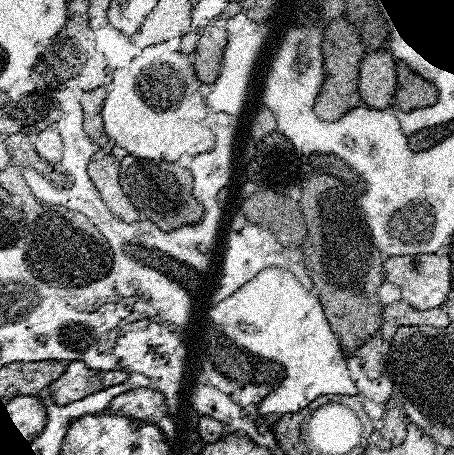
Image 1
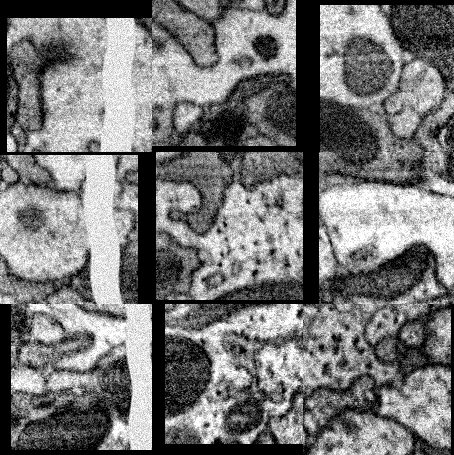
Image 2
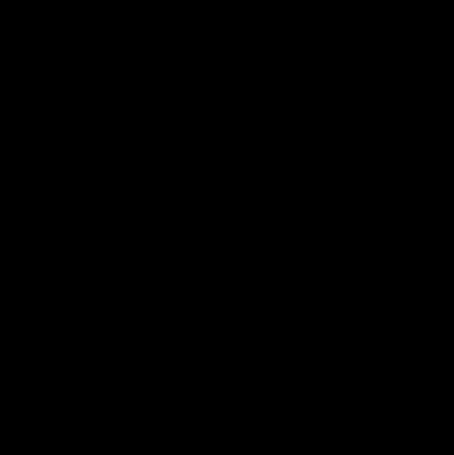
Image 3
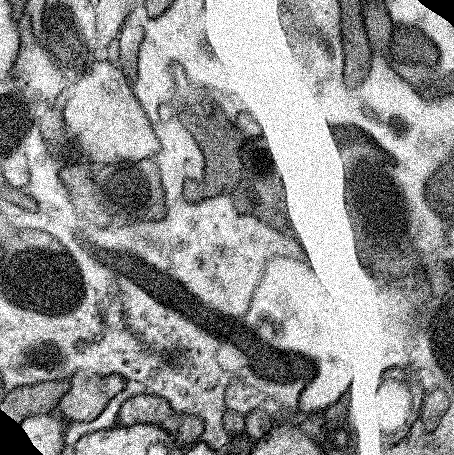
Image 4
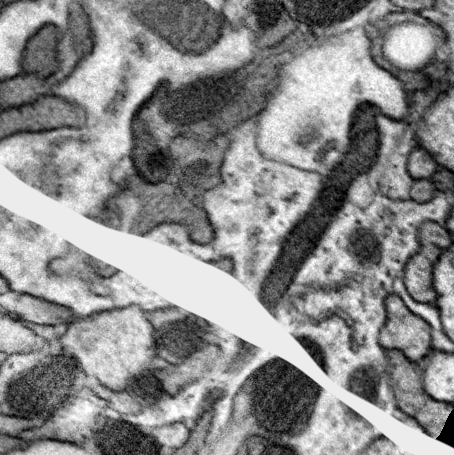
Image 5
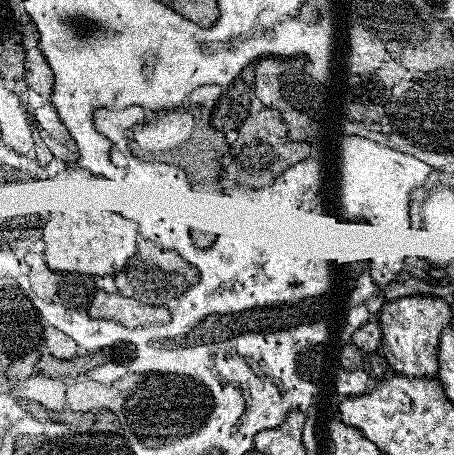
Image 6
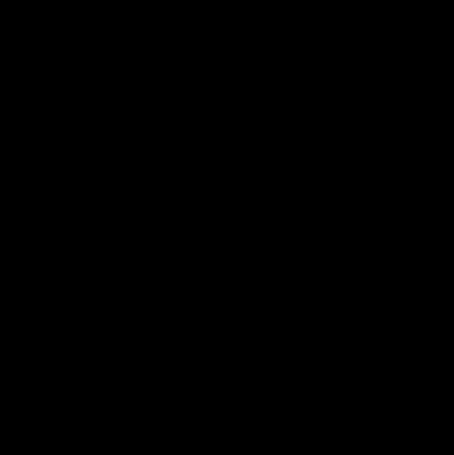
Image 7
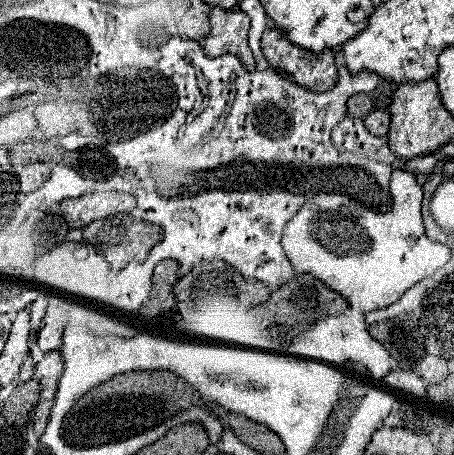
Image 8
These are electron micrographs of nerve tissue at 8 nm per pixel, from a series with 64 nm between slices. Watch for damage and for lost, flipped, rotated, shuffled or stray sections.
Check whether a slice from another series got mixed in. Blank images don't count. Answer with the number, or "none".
none

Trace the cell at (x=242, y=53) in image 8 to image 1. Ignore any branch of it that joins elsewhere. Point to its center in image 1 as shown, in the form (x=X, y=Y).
(x=76, y=384)

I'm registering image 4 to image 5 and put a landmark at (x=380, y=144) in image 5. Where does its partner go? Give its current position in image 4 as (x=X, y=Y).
(x=277, y=380)

